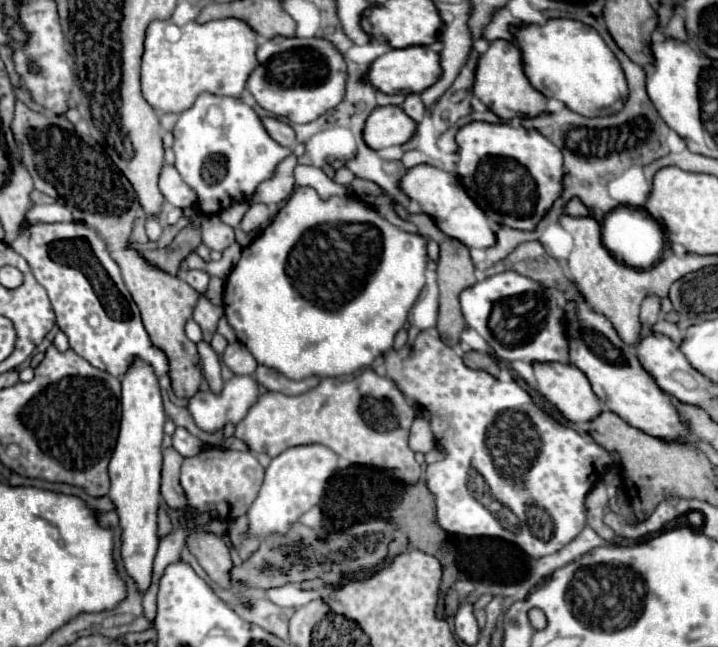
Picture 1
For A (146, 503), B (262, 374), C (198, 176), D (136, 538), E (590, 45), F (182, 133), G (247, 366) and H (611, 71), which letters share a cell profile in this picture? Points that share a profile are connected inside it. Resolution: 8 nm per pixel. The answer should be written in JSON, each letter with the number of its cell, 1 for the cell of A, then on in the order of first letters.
{"A":1,"B":2,"C":3,"D":1,"E":4,"F":3,"G":5,"H":4}

